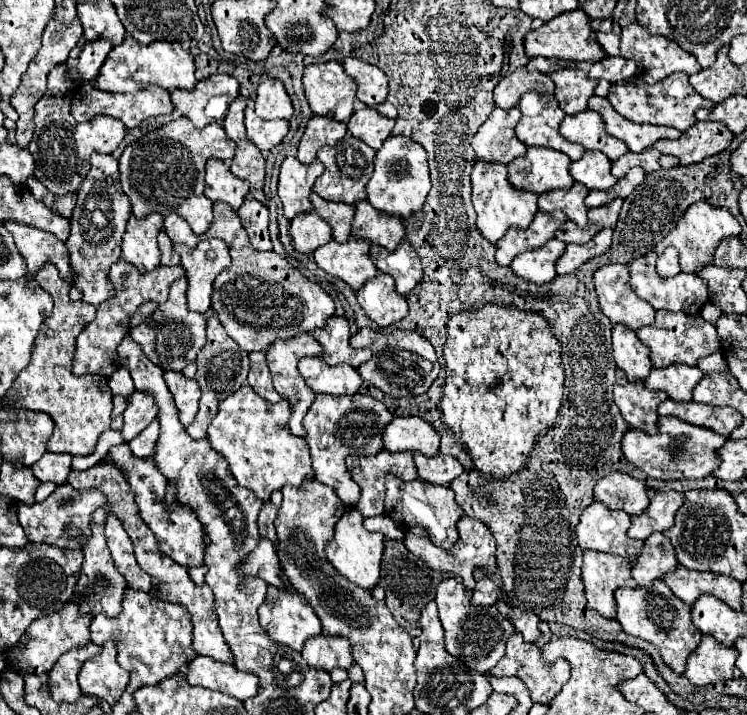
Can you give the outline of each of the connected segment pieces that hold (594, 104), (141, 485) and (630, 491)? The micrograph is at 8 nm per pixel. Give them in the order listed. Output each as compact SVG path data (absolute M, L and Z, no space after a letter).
M596 95L590 97L588 107L602 115L606 131L612 137L624 141L628 145L628 149L634 153L644 151L646 147L650 147L658 139L678 139L682 135L682 133L678 133L678 129L672 129L672 127L632 123L630 119L624 119L622 115L618 115L614 111L614 107L610 107L610 101L604 97L596 97Z
M120 443L116 447L112 447L106 455L124 475L128 475L128 485L136 495L136 503L140 509L140 515L144 519L144 523L152 529L154 537L158 539L160 549L172 557L178 565L184 567L198 567L204 565L204 547L206 547L206 533L202 531L202 523L200 519L194 515L194 511L190 511L190 507L186 507L184 503L166 503L166 477L158 471L158 467L154 465L152 457L140 459L136 457L128 443Z
M610 473L602 477L594 487L596 501L602 501L610 509L622 509L628 515L642 513L650 499L648 487L626 473Z

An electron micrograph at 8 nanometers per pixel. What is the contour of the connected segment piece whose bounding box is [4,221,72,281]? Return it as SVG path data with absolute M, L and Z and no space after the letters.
M4 221L8 231L14 235L14 243L18 247L18 253L26 259L26 279L32 279L38 269L50 261L54 263L62 277L66 281L72 281L72 267L70 267L70 254L66 243L58 241L56 235L50 235L46 231L38 231L34 227L16 223L16 221Z

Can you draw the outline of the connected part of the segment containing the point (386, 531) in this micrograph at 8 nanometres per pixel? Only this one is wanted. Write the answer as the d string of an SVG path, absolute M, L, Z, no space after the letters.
M388 515L364 519L364 527L370 531L380 531L386 539L402 539L404 537L404 531L400 529L400 525Z

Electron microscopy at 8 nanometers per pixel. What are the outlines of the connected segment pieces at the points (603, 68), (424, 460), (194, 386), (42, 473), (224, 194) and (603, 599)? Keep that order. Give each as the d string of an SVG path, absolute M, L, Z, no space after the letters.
M606 57L600 63L594 63L588 77L590 79L606 79L610 83L616 81L624 81L636 75L638 65L634 63L634 59L624 59L624 57Z
M414 453L414 461L416 461L416 469L418 469L418 477L422 481L428 483L436 483L436 485L446 485L452 479L462 475L462 465L458 463L458 459L450 457L450 455L436 455L436 457L426 457L422 453Z
M164 371L164 379L166 379L170 393L174 395L174 401L176 401L178 413L180 413L180 421L184 427L188 427L198 411L198 399L200 399L198 381L186 379L178 371Z
M46 451L42 455L42 459L32 465L32 471L34 471L36 479L40 479L40 481L54 481L54 483L62 485L70 473L70 459L72 457L66 453Z
M218 159L206 161L206 191L204 195L210 201L226 201L236 211L248 195L248 183L232 175L228 165Z
M584 551L582 581L584 581L588 607L598 611L602 617L616 615L614 589L636 587L630 575L628 559L622 559L620 555L594 553L594 551Z

